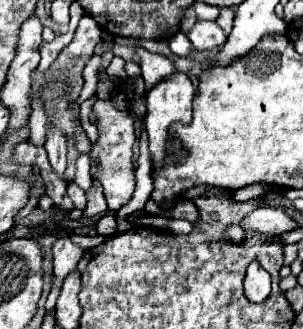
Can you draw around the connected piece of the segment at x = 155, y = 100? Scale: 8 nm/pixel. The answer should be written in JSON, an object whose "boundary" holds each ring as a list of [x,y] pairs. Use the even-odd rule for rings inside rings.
{"boundary":[[[174,73],[166,79],[162,79],[158,85],[154,85],[148,95],[146,95],[146,103],[148,103],[148,115],[144,119],[144,127],[148,133],[148,141],[150,141],[150,161],[152,161],[152,173],[158,171],[160,167],[164,167],[164,163],[168,159],[176,159],[182,161],[188,157],[188,149],[184,149],[184,145],[180,143],[180,139],[176,135],[170,133],[170,127],[174,123],[184,123],[188,125],[192,121],[192,95],[194,95],[194,85],[188,79],[186,73]]]}

